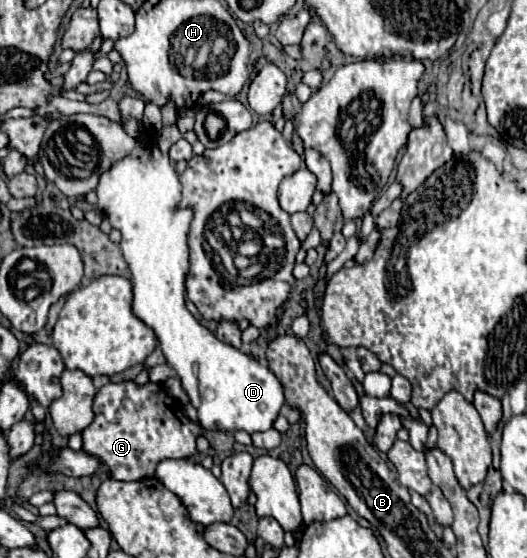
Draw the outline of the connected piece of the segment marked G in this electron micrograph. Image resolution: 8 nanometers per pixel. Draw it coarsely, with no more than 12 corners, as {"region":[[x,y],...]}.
{"region":[[161,384],[101,386],[83,450],[115,480],[189,458],[205,430]]}

